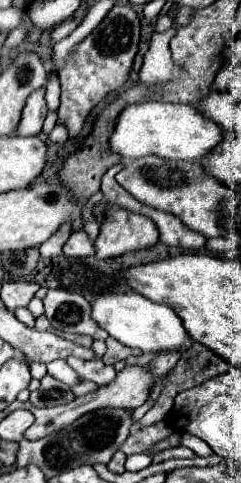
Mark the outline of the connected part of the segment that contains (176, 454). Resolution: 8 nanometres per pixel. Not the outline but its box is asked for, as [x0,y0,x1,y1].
[153,445,195,463]

